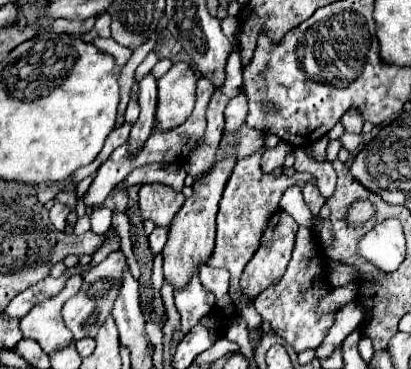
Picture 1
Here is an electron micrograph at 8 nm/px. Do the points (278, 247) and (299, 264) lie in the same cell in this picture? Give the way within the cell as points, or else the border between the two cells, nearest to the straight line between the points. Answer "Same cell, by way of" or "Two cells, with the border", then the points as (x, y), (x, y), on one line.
Two cells, with the border (253, 299), (262, 294), (266, 289), (277, 284), (283, 277), (283, 274), (285, 274), (293, 248), (295, 247), (299, 226)

